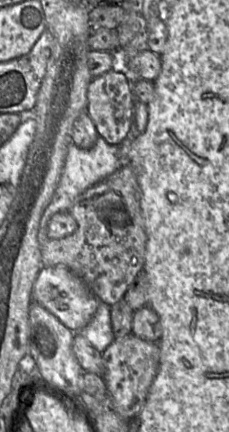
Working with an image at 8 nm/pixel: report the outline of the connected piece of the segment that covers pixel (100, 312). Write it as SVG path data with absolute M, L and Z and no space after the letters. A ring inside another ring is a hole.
M99 301L96 313L78 333L85 337L100 353L115 339L110 317L111 306Z

